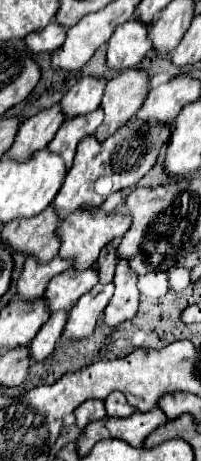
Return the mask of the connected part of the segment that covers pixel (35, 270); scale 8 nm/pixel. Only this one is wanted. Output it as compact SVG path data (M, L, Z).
M55 256L51 258L51 262L37 262L37 258L27 258L23 274L17 282L17 294L23 300L35 300L43 294L43 290L47 288L47 282L57 276L59 272L67 270L71 266L71 262L63 262L63 258Z

